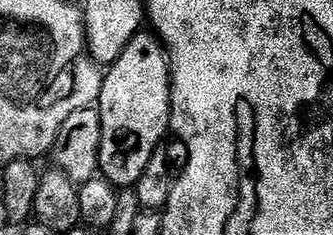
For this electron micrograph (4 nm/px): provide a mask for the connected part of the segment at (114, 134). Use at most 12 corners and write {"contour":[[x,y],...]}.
{"contour":[[137,34],[103,73],[101,177],[142,178],[172,123],[172,70]]}

